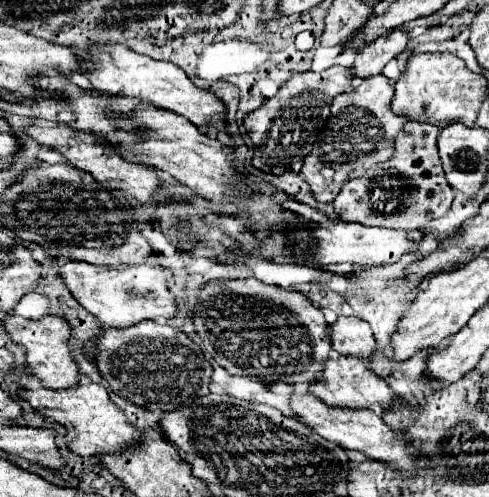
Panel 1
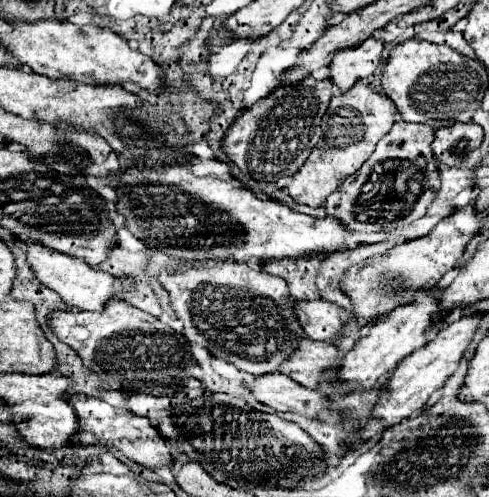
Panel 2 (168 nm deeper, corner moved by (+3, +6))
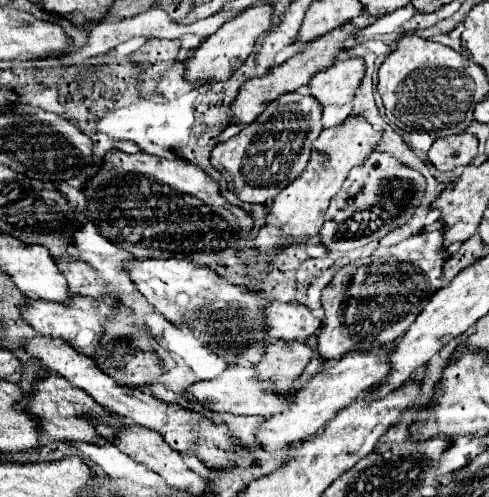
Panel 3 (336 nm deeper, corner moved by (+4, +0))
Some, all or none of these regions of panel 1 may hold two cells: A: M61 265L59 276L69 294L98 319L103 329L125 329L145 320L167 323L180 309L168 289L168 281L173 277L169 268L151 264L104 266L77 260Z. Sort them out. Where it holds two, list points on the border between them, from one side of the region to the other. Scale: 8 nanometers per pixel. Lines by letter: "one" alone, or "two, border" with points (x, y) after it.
A: one

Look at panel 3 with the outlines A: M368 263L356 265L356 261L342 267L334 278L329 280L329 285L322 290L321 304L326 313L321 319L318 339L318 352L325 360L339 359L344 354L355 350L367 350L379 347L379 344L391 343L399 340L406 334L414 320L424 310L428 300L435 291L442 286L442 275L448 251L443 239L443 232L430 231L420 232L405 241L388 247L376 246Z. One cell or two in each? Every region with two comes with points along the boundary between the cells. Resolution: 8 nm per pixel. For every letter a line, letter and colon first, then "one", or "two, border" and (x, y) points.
A: one

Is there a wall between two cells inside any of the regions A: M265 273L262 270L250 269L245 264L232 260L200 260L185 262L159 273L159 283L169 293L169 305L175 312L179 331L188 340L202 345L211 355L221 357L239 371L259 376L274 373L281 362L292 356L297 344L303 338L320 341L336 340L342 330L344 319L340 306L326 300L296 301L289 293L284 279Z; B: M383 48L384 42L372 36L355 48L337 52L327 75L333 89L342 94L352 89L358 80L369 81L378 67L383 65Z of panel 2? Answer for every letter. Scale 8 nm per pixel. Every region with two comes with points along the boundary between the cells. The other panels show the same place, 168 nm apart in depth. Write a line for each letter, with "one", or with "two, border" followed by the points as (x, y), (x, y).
A: two, border (296, 301), (293, 304), (293, 309), (306, 337)
B: one

